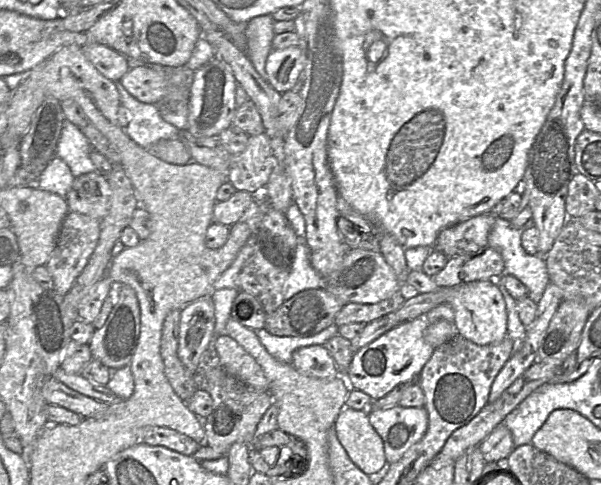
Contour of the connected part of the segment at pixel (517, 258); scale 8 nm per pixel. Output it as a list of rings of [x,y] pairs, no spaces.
[[[495,216],[488,235],[488,246],[502,256],[503,274],[515,276],[528,289],[528,297],[538,303],[550,282],[545,261],[540,255],[527,254],[521,244],[523,231]]]

